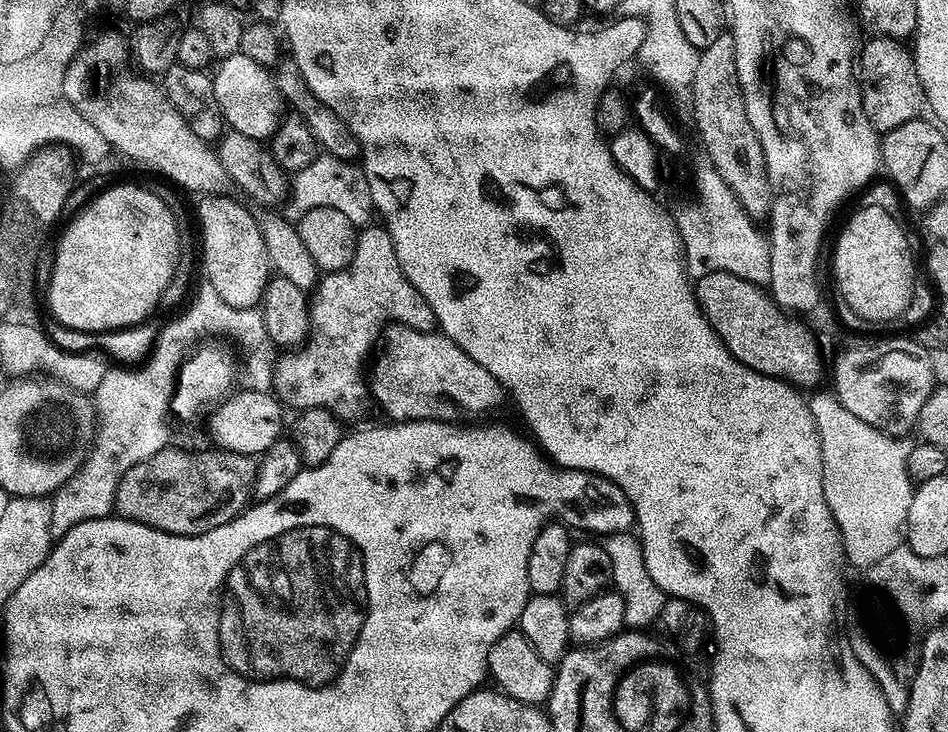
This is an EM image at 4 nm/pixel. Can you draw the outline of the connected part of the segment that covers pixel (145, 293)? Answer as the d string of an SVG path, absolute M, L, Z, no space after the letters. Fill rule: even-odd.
M136 184L107 188L69 219L60 249L54 252L52 278L46 284L51 319L76 332L114 332L145 323L151 317L148 315L157 311L160 296L178 267L180 232L167 202Z

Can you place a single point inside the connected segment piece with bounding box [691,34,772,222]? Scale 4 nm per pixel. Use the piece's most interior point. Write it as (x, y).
(732, 145)

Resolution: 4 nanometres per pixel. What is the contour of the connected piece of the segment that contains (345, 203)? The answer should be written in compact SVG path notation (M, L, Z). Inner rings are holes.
M325 152L319 153L310 166L295 173L284 214L287 219L296 222L314 208L339 210L357 228L369 225L371 216L374 216L374 206L363 169L353 161L334 158Z

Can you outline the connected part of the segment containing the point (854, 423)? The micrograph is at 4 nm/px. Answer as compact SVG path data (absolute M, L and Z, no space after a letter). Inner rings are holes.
M819 392L808 400L808 409L820 435L824 497L840 527L839 543L844 546L847 563L867 570L898 547L905 535L914 491L905 468L913 441L854 418L835 395Z

